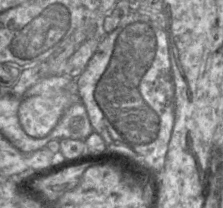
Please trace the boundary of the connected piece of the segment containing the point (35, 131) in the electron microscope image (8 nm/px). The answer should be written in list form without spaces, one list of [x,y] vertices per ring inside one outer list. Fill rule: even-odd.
[[[76,91],[22,98],[18,108],[19,122],[27,135],[43,138],[53,130],[65,110],[76,101],[81,101]]]

